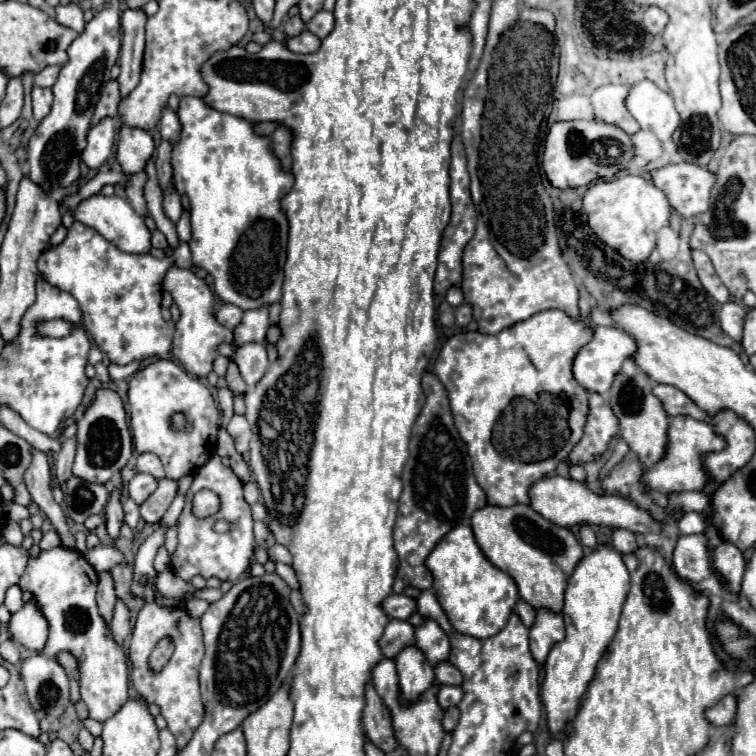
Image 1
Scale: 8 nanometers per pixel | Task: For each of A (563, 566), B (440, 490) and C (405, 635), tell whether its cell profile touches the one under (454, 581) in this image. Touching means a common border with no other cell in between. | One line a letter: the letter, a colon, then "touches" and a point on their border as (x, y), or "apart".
A: touches (493, 563)
B: touches (435, 546)
C: apart

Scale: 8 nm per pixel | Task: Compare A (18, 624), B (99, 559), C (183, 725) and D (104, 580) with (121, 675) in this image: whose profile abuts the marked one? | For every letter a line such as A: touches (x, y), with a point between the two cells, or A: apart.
A: touches (45, 619)
B: touches (89, 563)
C: touches (129, 669)
D: touches (97, 604)

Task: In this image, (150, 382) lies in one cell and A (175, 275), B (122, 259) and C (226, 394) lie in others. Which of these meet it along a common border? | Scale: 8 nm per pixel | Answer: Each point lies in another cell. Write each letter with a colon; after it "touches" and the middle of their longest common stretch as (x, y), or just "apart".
A: touches (185, 369)
B: touches (157, 358)
C: touches (218, 408)

